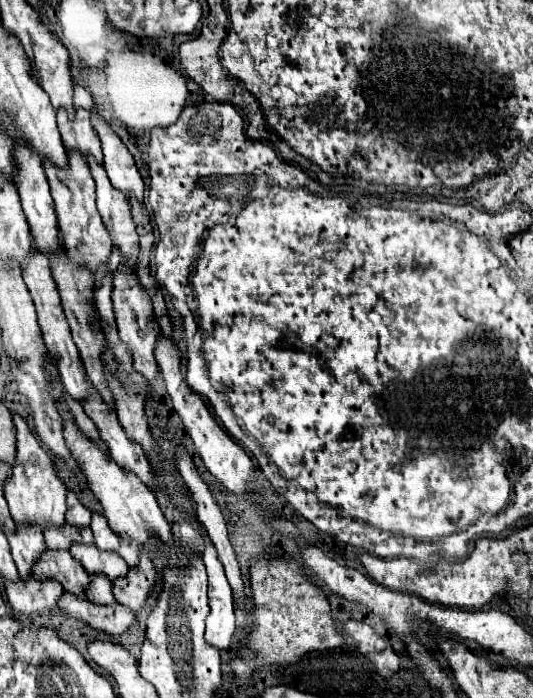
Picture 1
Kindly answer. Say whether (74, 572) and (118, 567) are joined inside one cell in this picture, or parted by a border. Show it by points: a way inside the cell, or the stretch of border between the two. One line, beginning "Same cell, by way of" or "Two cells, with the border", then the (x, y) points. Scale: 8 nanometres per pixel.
Two cells, with the border (70, 550), (70, 553), (73, 555), (73, 558), (77, 560), (78, 563), (81, 563), (82, 567), (85, 567), (85, 570), (91, 576)

